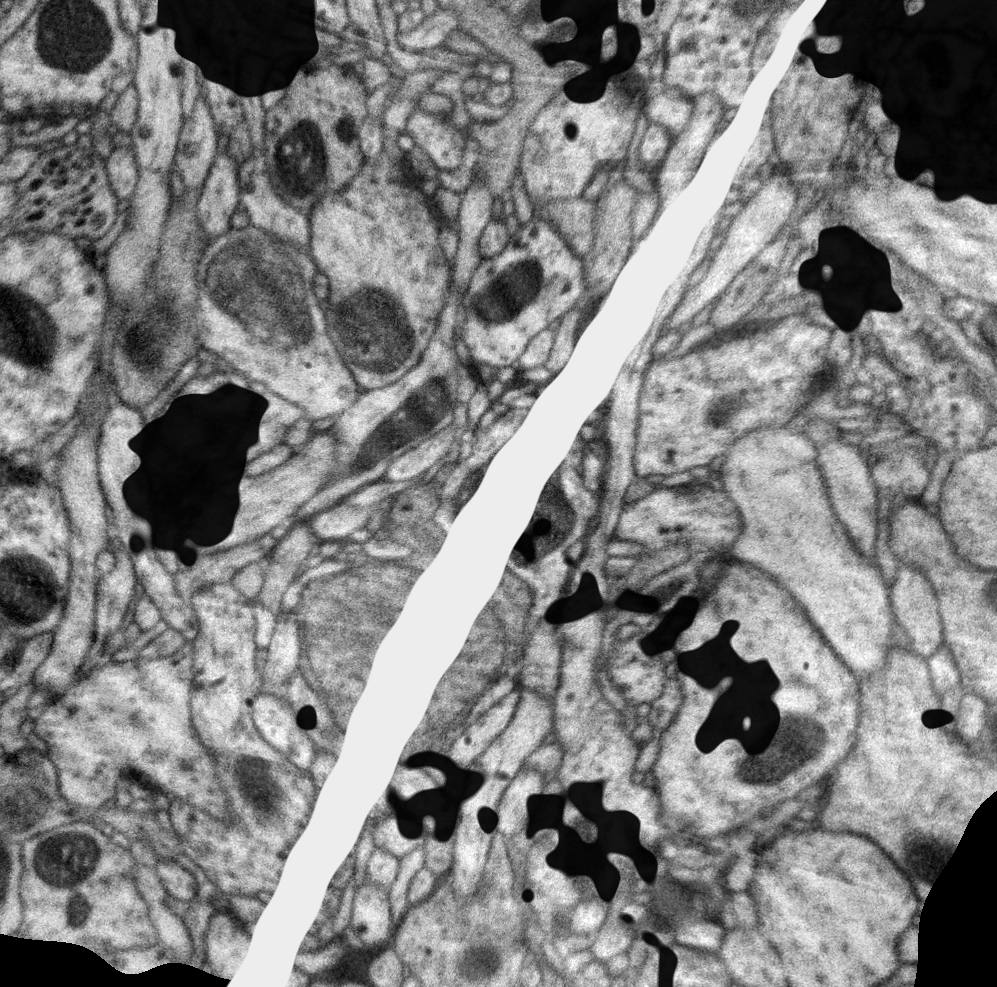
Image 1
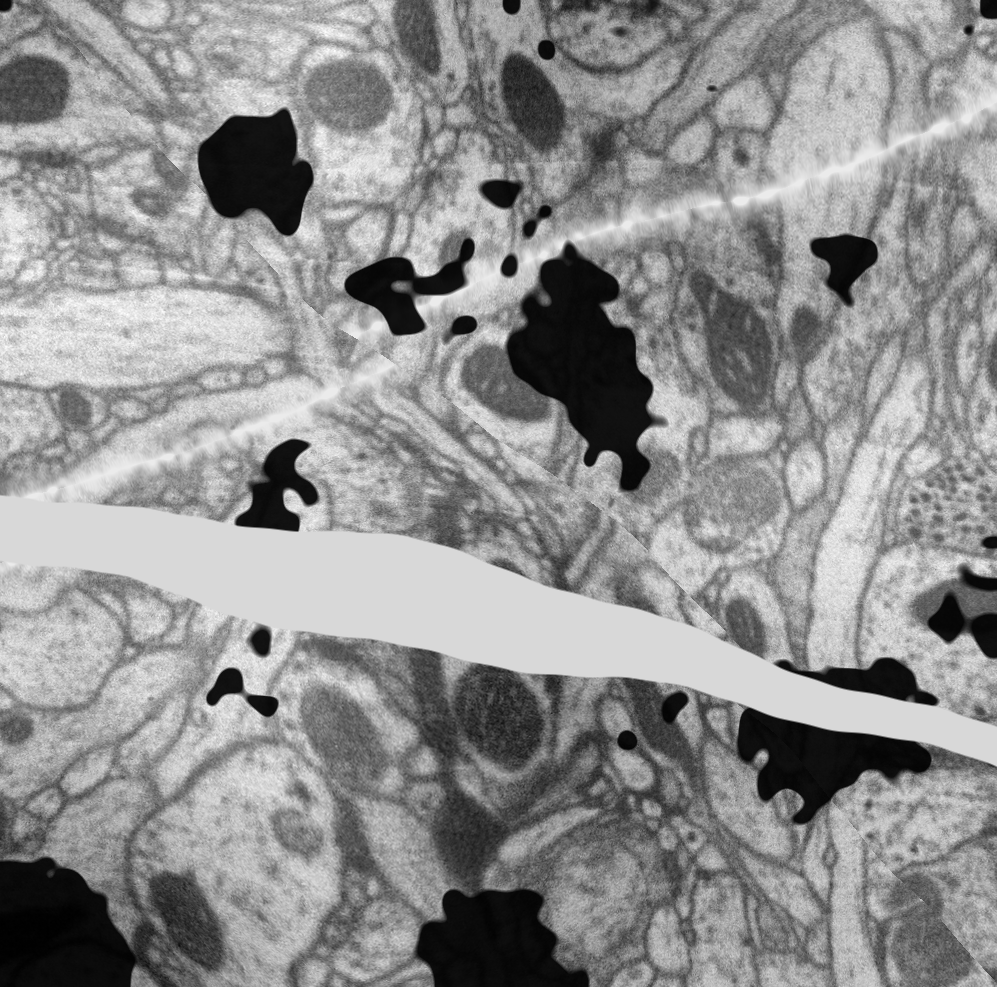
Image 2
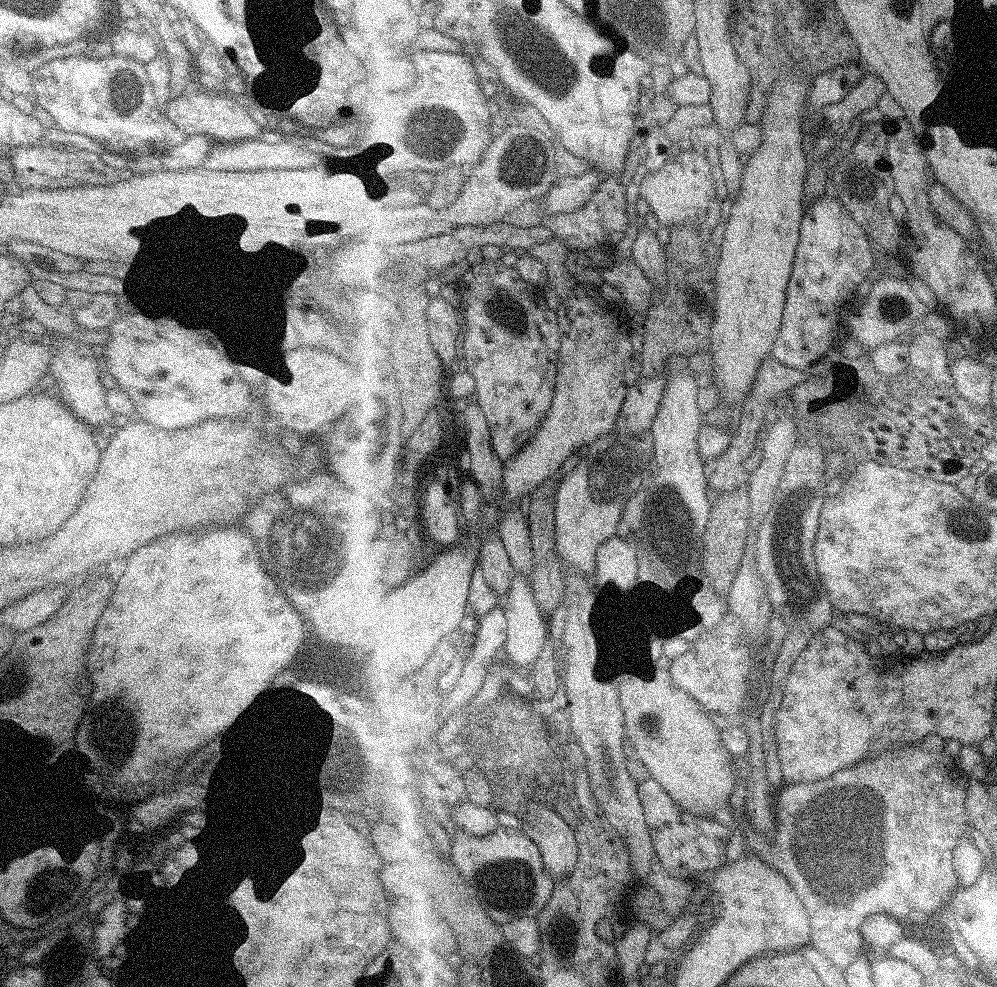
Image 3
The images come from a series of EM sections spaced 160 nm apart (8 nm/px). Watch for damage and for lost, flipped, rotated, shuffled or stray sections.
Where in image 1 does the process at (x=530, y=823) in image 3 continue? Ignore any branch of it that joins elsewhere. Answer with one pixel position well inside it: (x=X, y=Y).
(x=284, y=654)

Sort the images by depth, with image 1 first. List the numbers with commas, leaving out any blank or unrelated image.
1, 2, 3

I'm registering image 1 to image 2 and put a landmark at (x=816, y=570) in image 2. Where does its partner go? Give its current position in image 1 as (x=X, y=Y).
(x=145, y=324)

